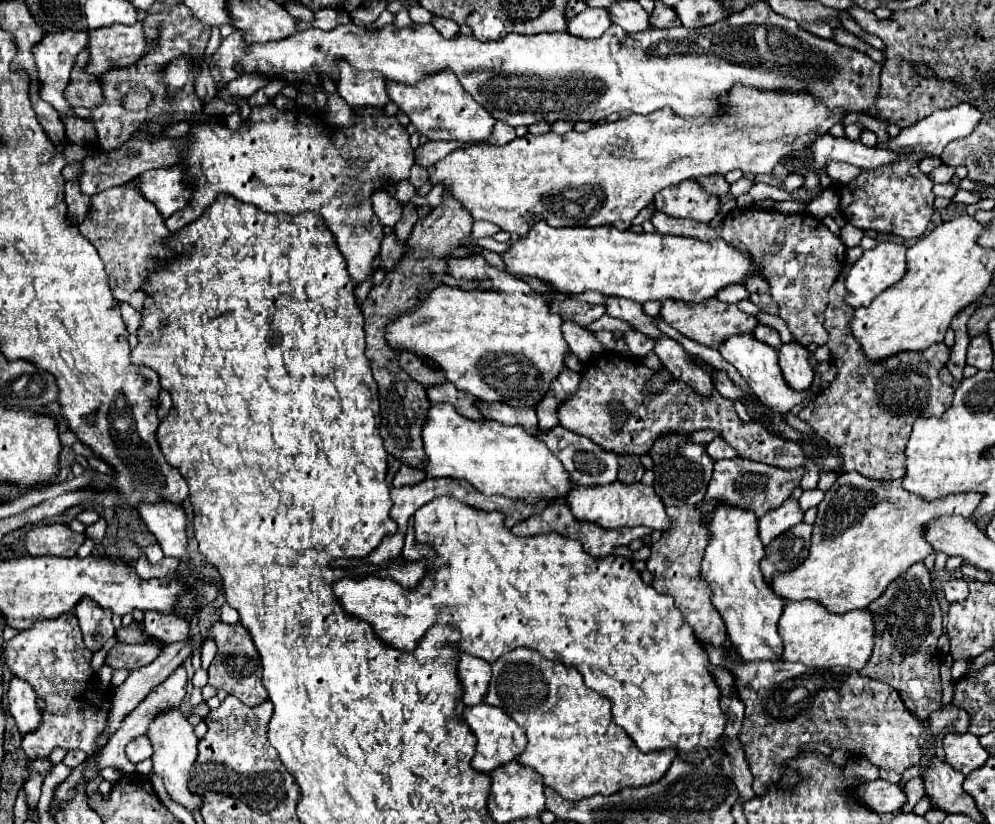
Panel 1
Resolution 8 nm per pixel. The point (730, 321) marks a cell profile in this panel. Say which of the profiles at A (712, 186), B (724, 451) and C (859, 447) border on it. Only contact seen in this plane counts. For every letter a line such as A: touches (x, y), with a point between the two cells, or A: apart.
A: apart
B: apart
C: apart

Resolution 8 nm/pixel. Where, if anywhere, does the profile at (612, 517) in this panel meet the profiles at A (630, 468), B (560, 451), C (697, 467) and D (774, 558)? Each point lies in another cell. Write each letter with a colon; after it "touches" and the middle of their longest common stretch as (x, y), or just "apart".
A: touches (628, 483)
B: touches (594, 485)
C: touches (659, 496)
D: apart

